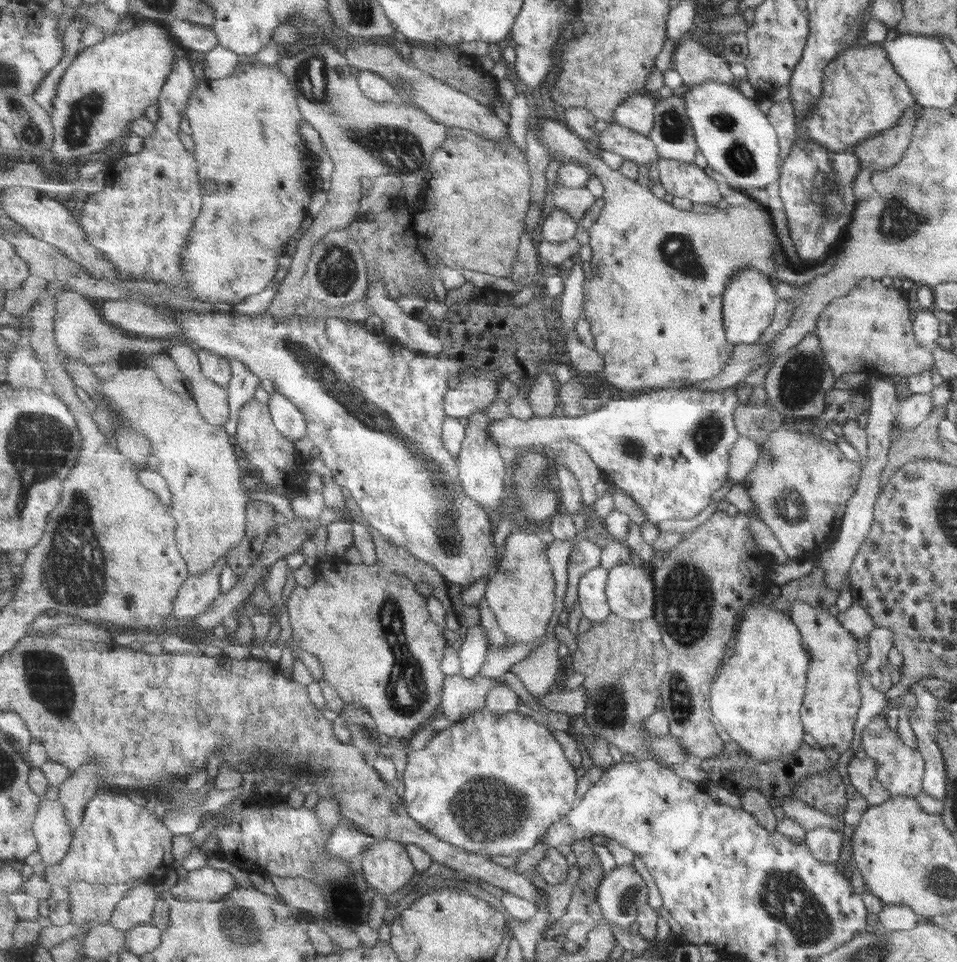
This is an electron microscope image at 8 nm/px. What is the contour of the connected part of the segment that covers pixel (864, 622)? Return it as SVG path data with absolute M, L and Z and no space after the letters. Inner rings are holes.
M853 602L845 611L840 611L836 618L838 624L854 635L857 642L860 642L857 650L860 650L864 656L868 656L869 633L874 629L870 614L860 604Z

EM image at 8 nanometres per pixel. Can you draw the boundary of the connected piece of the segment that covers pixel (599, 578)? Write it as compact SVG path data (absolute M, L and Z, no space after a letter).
M601 565L586 574L580 585L581 609L594 625L606 623L613 613L607 595L610 571Z

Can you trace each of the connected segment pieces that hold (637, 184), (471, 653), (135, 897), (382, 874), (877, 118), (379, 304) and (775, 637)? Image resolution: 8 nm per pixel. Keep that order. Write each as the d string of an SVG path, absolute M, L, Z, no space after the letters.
M557 118L556 120L543 119L543 124L541 124L541 137L542 142L544 142L555 155L561 157L563 161L580 163L588 167L595 176L598 176L602 180L605 186L606 191L604 199L607 202L606 206L598 222L590 229L590 244L593 248L592 264L595 275L592 279L587 279L584 284L584 288L586 288L585 312L591 324L592 333L594 334L596 350L600 352L608 362L604 372L605 377L609 379L613 386L620 390L630 392L630 390L646 390L646 388L682 389L689 385L694 386L697 382L708 381L710 378L714 378L717 374L722 373L725 366L728 365L728 360L732 357L734 349L734 345L728 342L723 322L722 297L724 290L727 289L724 288L724 286L728 286L728 282L731 281L730 277L733 277L735 272L740 269L754 267L768 278L769 276L770 278L774 278L774 276L776 277L774 260L790 268L789 262L781 249L774 221L771 215L768 214L766 207L723 203L722 207L713 213L696 213L693 210L681 210L672 205L670 201L664 198L658 198L658 195L652 192L651 186L648 185L648 182L644 179L637 180L630 178L622 171L618 169L614 170L612 166L608 166L608 164L602 160L602 156L600 156L599 153L593 153L588 150L588 146L586 146L588 142L585 139Z
M482 625L470 627L467 639L464 643L459 644L463 675L466 678L480 676L488 660L491 644L488 642L482 627Z
M140 884L118 905L110 923L124 931L133 930L141 924L153 924L159 899L154 885Z
M377 840L366 852L364 872L377 893L396 894L404 890L418 870L406 844L397 840Z
M854 41L854 45L846 51L842 51L832 62L829 62L824 68L824 75L822 75L822 96L820 100L813 106L811 110L805 112L803 118L795 116L795 110L791 103L791 97L775 103L770 107L766 118L774 127L778 138L778 148L780 150L780 158L786 159L790 155L790 150L794 146L794 142L798 138L804 138L808 135L810 140L814 140L818 146L824 146L828 152L832 153L846 153L848 150L854 148L858 142L872 138L876 133L880 134L882 131L892 128L902 113L906 109L910 109L915 105L914 97L908 85L904 83L904 79L896 73L896 69L892 67L886 55L886 51L880 47L880 44L865 44L859 46Z
M377 278L375 284L370 284L365 299L373 314L383 319L384 331L389 337L397 338L403 345L422 355L440 356L445 351L442 339L430 330L430 320L420 315L406 314L402 306L392 299L383 278Z
M768 600L763 603L757 603L756 606L748 606L745 612L744 619L738 627L738 635L736 635L736 642L733 644L733 653L729 655L728 660L724 663L724 668L720 670L719 677L716 678L715 684L712 685L712 714L714 721L719 729L726 731L730 738L739 744L741 750L746 752L747 758L764 762L765 760L788 759L792 757L794 752L799 750L803 743L803 736L805 730L801 721L800 707L803 703L803 698L806 692L807 670L811 656L808 656L806 644L798 631L798 628L792 623L788 614L784 614L775 608L772 608Z

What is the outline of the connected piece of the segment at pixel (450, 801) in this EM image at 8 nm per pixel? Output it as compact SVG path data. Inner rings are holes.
M486 707L435 733L426 748L411 751L404 799L412 818L442 840L482 856L513 856L540 844L548 829L572 812L579 801L579 772L555 733L533 716L516 710L500 716Z

